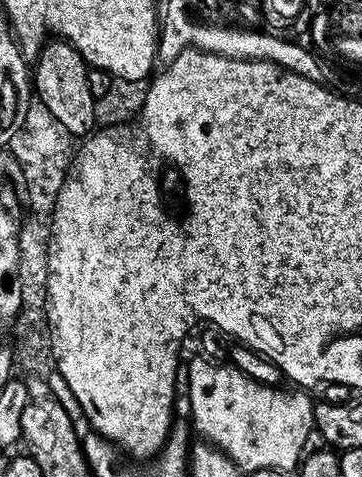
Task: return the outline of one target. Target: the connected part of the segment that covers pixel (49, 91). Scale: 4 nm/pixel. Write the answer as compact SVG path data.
M60 39L46 40L31 69L31 85L36 100L37 97L41 100L42 107L50 113L49 117L60 124L64 132L73 134L77 139L94 132L98 124L98 102L91 91L91 83L87 83L89 71L90 66L86 65L83 55L79 55L74 45Z

